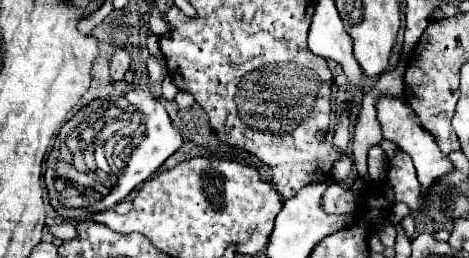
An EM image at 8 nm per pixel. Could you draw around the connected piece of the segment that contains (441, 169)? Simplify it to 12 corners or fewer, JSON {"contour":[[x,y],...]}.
{"contour":[[393,96],[379,98],[383,138],[413,158],[425,190],[453,172],[453,162]]}

